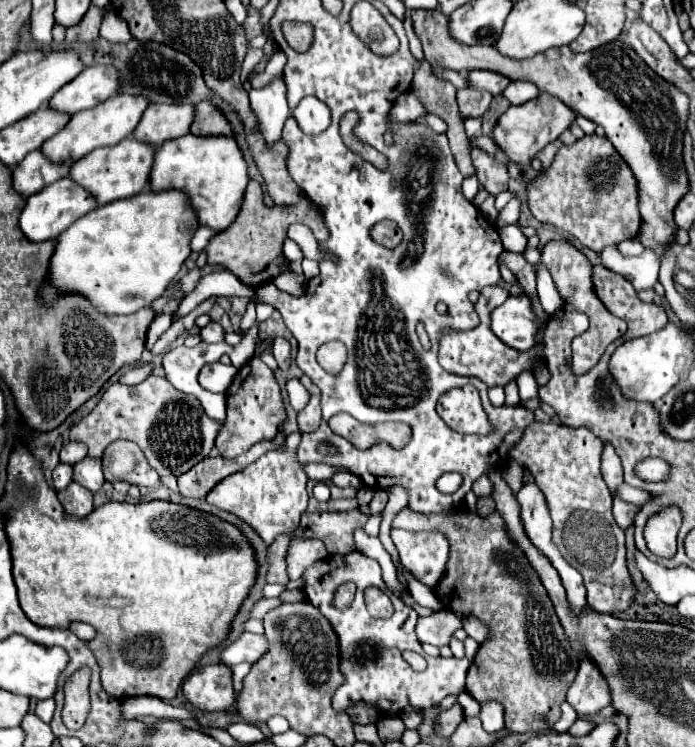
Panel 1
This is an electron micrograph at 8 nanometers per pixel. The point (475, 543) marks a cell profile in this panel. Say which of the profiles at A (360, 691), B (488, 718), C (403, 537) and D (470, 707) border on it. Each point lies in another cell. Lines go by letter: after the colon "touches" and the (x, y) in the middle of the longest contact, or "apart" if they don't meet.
A: touches (467, 674)
B: touches (501, 706)
C: touches (427, 531)
D: touches (472, 697)

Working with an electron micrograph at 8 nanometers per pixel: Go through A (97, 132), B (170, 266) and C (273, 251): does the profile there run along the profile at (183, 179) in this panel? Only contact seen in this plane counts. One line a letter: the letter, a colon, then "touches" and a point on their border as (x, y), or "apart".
A: apart
B: touches (187, 194)
C: touches (239, 209)

